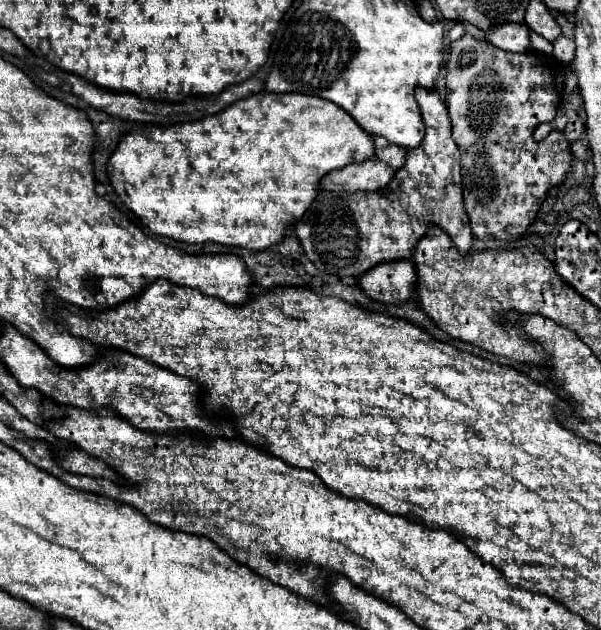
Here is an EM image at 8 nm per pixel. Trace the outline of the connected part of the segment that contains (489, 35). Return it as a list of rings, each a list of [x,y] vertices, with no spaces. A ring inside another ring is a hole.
[[[503,22],[499,26],[491,26],[489,30],[483,30],[485,38],[501,48],[501,50],[509,50],[509,52],[525,52],[529,50],[529,28],[525,24],[513,24],[513,22]]]

